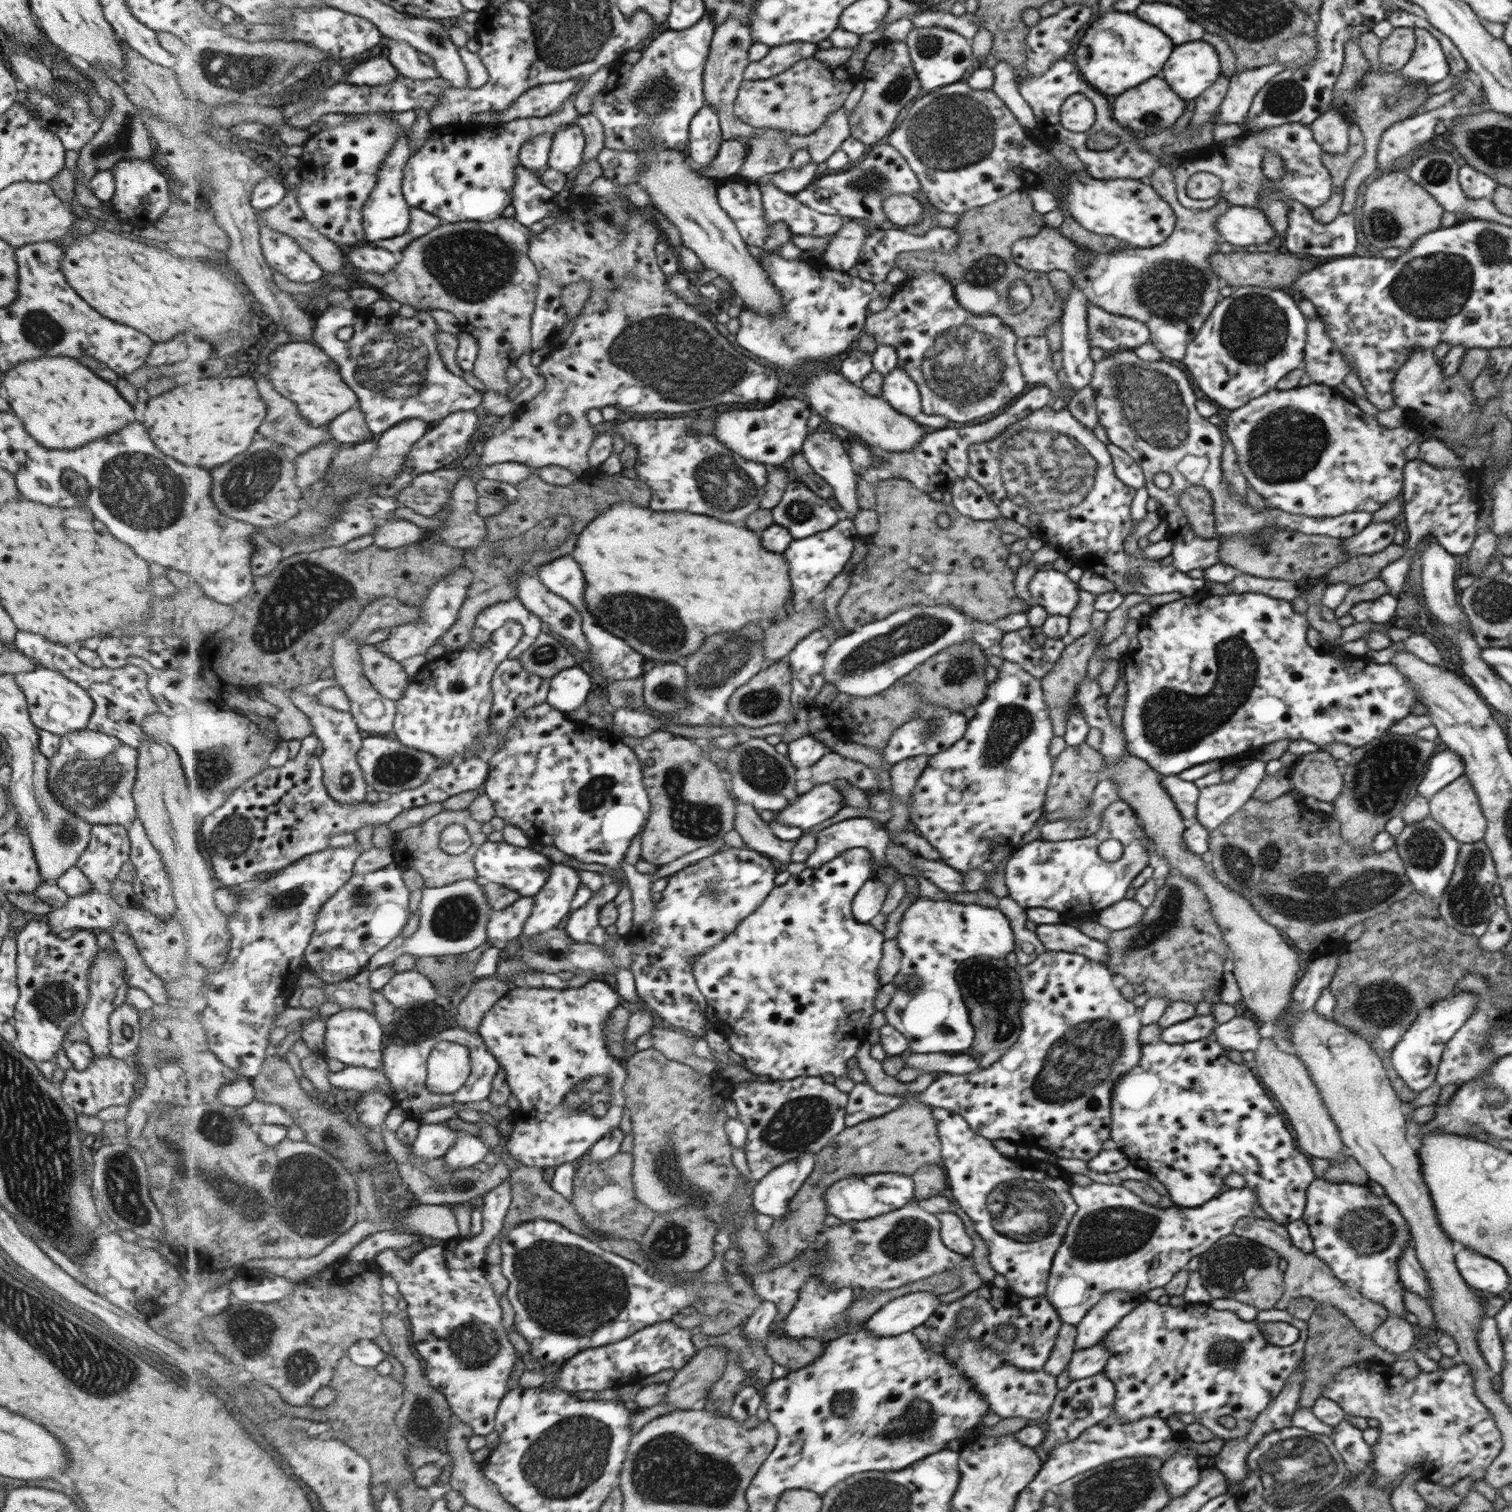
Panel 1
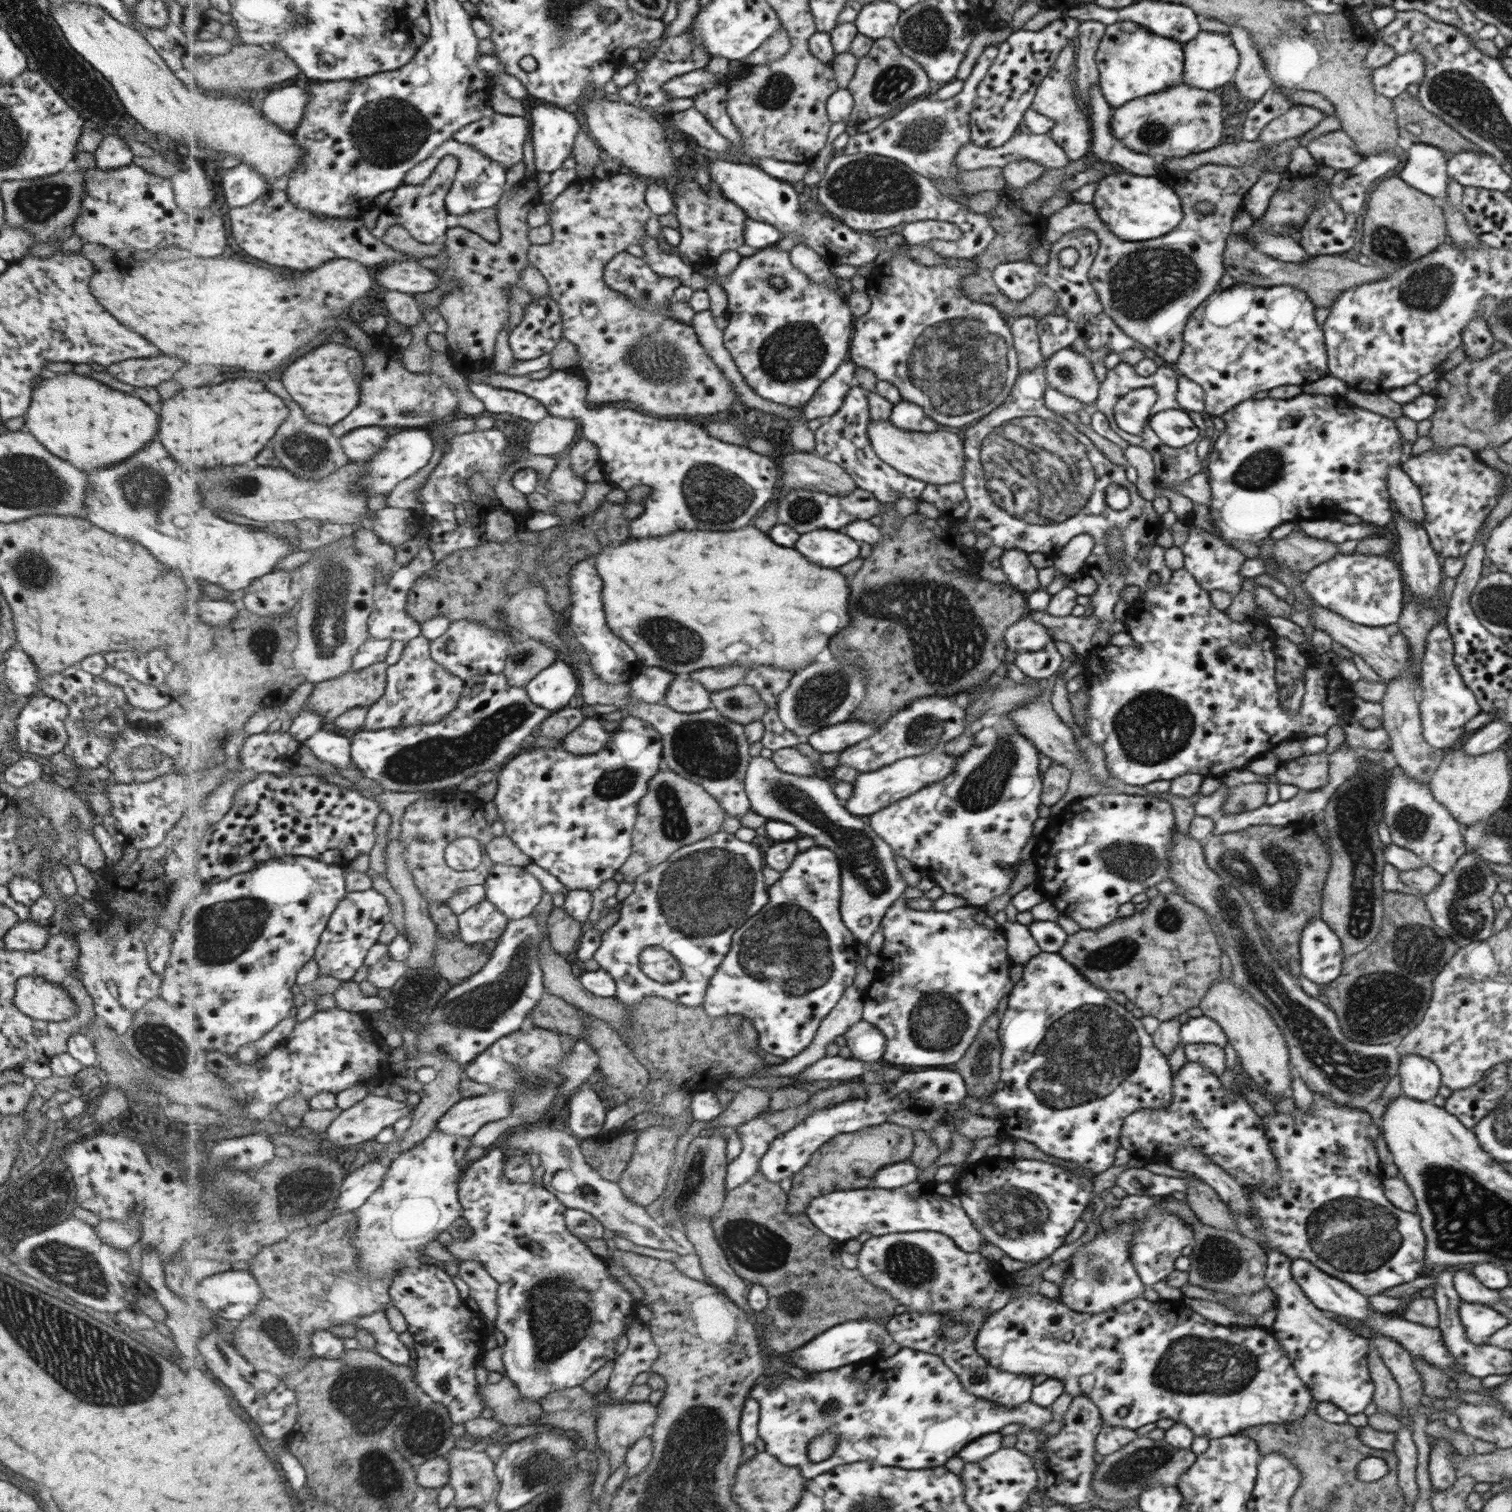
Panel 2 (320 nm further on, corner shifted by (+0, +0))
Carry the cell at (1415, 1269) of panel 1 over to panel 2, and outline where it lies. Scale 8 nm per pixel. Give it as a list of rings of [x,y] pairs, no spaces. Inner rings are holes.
[[[1460,1303],[1458,1317],[1466,1339],[1479,1346],[1485,1345],[1491,1334],[1508,1325],[1505,1316],[1481,1303]]]

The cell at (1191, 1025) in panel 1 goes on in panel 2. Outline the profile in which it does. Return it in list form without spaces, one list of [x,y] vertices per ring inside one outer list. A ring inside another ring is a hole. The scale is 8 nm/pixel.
[[[1206,1016],[1189,1017],[1181,1025],[1181,1043],[1204,1043],[1224,1047],[1229,1042],[1222,1027]]]

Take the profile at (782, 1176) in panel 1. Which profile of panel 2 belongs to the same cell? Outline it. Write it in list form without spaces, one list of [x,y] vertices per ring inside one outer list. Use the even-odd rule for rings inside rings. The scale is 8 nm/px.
[[[906,1068],[902,1075],[896,1080],[891,1080],[889,1084],[866,1083],[863,1086],[865,1089],[865,1098],[850,1098],[833,1107],[817,1110],[805,1122],[802,1122],[802,1125],[795,1126],[795,1129],[791,1130],[790,1133],[783,1134],[782,1137],[777,1138],[762,1160],[761,1172],[763,1172],[765,1178],[776,1183],[786,1178],[791,1180],[810,1165],[814,1154],[819,1149],[833,1138],[839,1137],[839,1134],[856,1133],[860,1129],[873,1128],[883,1123],[892,1123],[907,1127],[912,1132],[921,1130],[929,1136],[935,1127],[947,1125],[949,1122],[952,1122],[953,1130],[969,1140],[979,1139],[981,1136],[997,1135],[999,1131],[1003,1131],[1003,1122],[997,1122],[995,1118],[983,1118],[983,1116],[965,1112],[963,1099],[966,1095],[966,1085],[962,1075],[957,1074],[957,1072],[949,1072],[949,1070],[909,1070],[909,1068]]]

